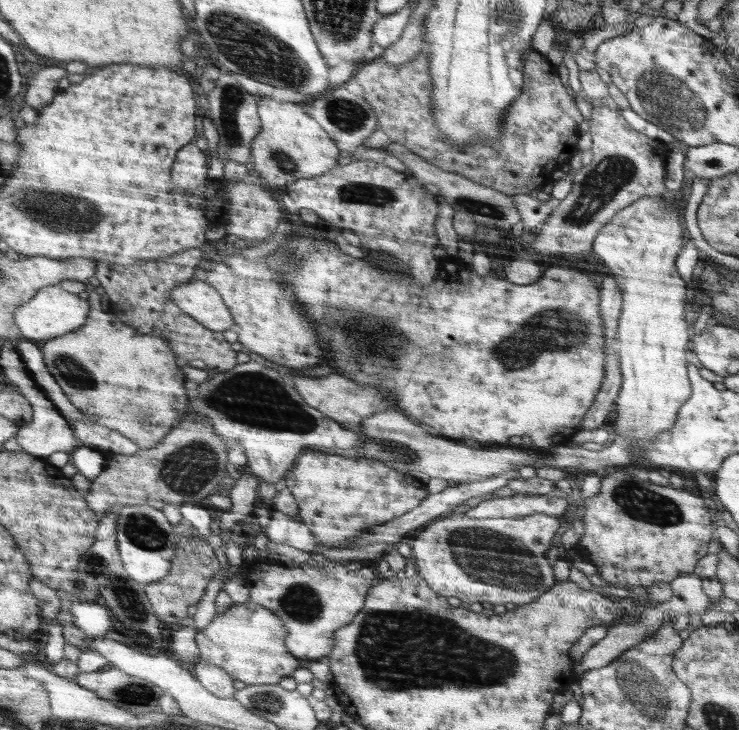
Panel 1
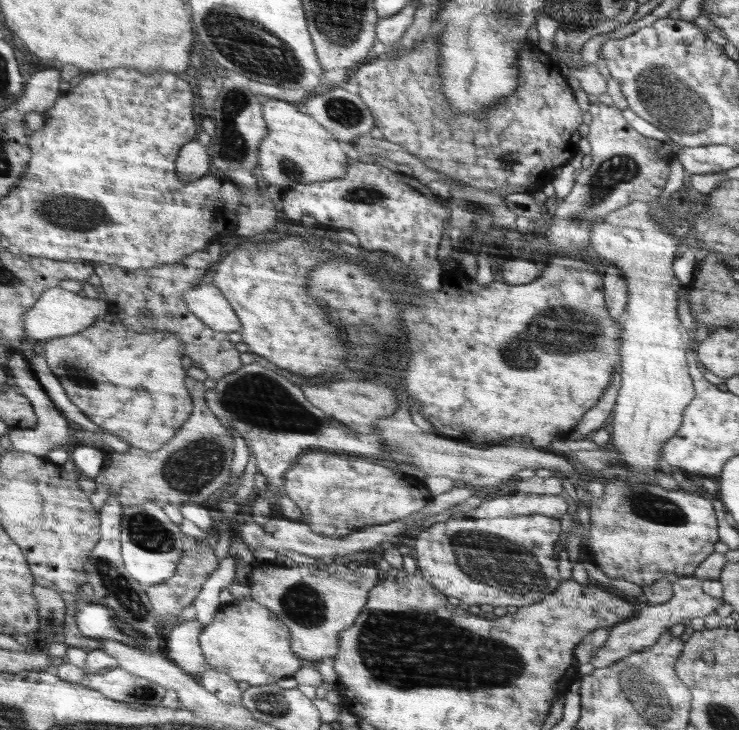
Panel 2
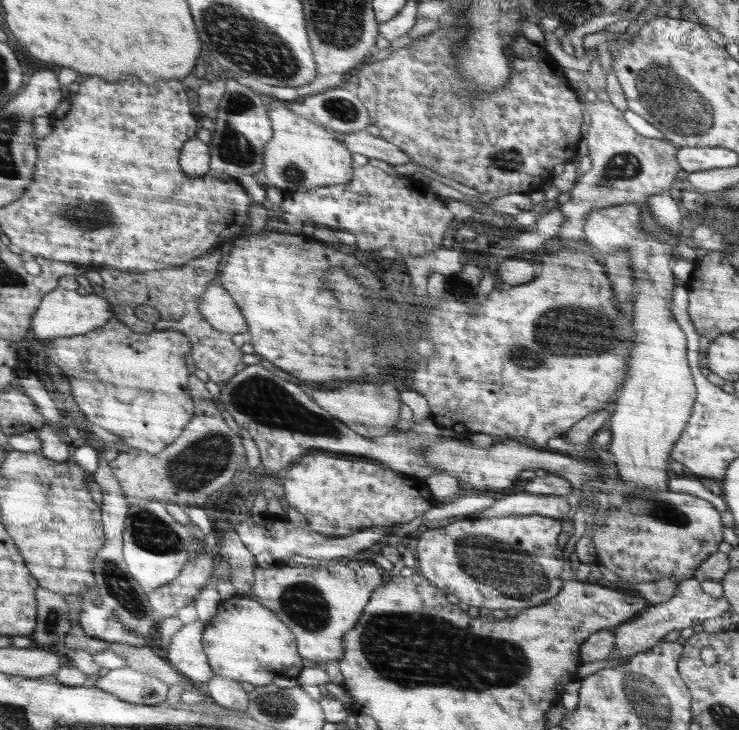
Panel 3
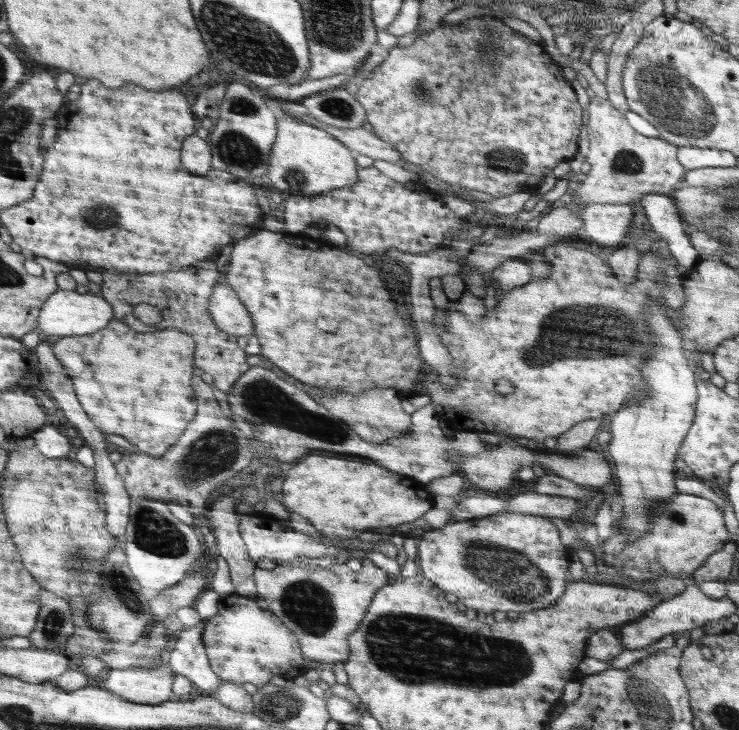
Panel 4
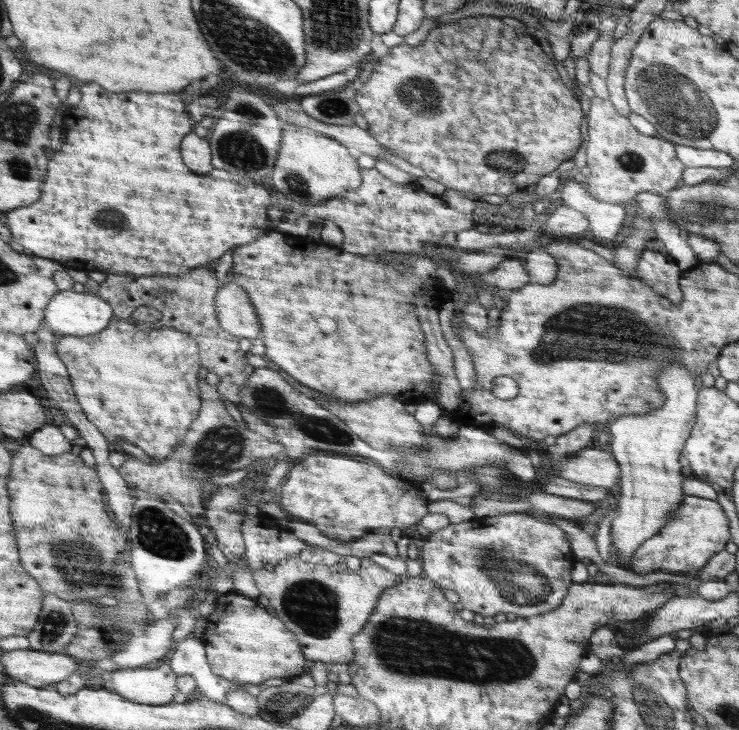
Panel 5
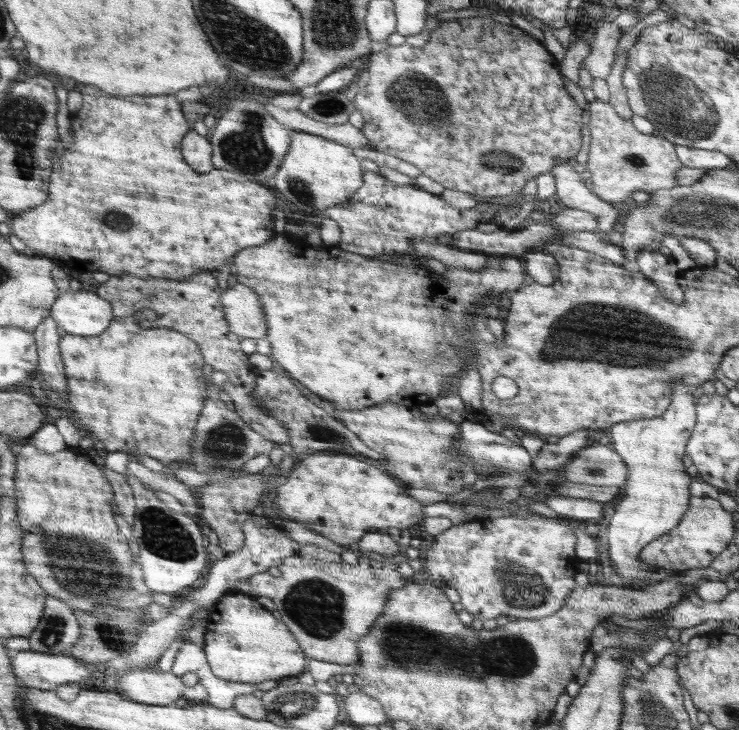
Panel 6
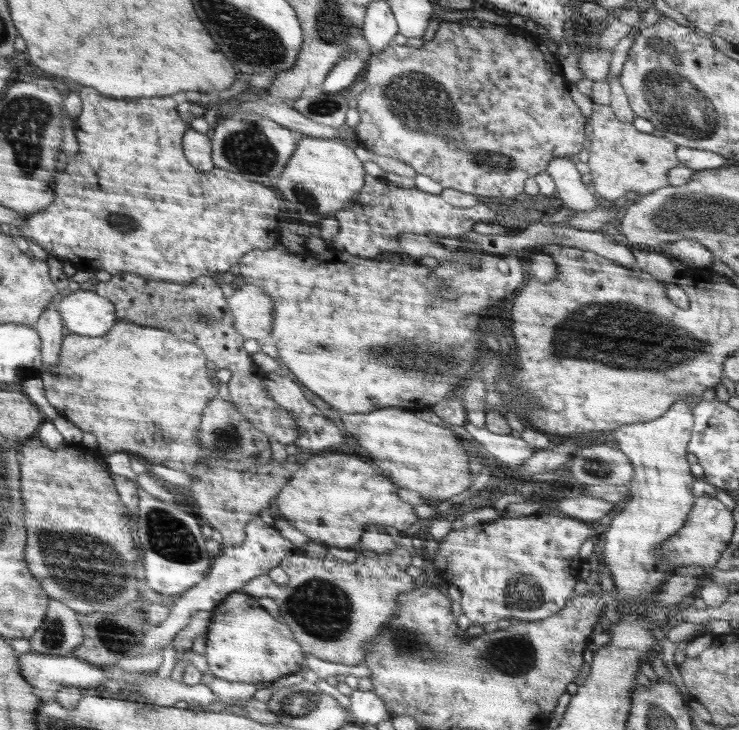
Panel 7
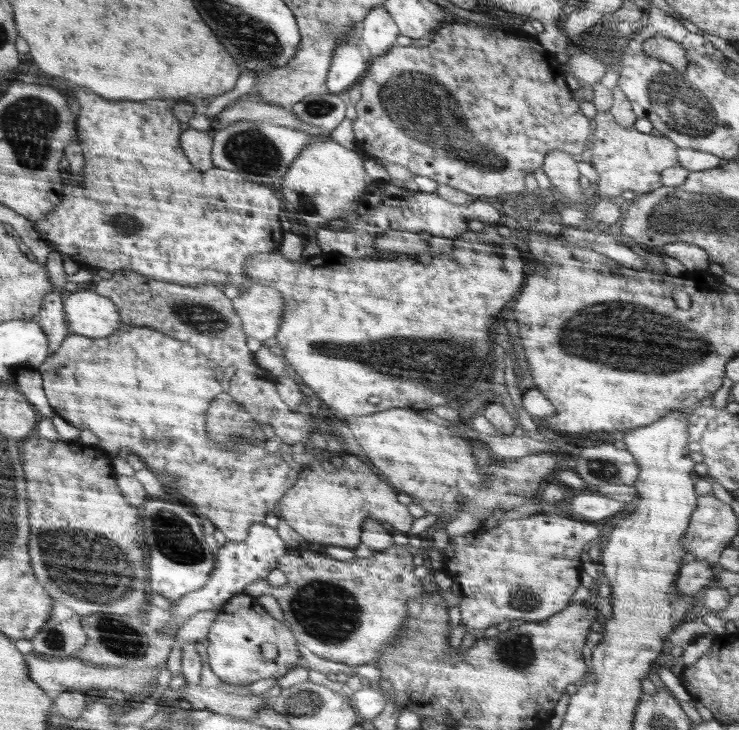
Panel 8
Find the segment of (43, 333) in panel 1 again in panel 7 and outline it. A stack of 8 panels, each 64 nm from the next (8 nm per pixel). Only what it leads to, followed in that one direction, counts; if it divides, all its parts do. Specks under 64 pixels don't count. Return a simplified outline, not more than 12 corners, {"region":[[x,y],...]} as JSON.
{"region":[[94,291],[58,301],[67,333],[102,337],[118,320]]}

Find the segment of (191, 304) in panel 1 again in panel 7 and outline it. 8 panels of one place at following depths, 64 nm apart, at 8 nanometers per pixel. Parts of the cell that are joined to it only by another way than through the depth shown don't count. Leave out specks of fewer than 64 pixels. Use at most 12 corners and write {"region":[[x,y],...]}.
{"region":[[243,285],[228,297],[234,328],[269,340],[275,300]]}

